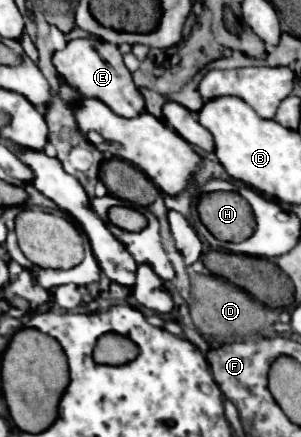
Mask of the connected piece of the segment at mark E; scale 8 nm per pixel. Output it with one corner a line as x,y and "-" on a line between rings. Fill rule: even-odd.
86,38
70,40
64,50
54,52
52,64
54,64
56,72
60,74
60,78
64,82
68,82
72,88
76,88
82,98
98,98
112,112
116,112
118,116
124,116
124,118
138,116
144,110
144,98
142,98
140,90
134,86
132,74
124,66
122,56
116,46
110,46
108,42
102,44
100,40
86,40
-
98,50
102,50
103,57
100,56

